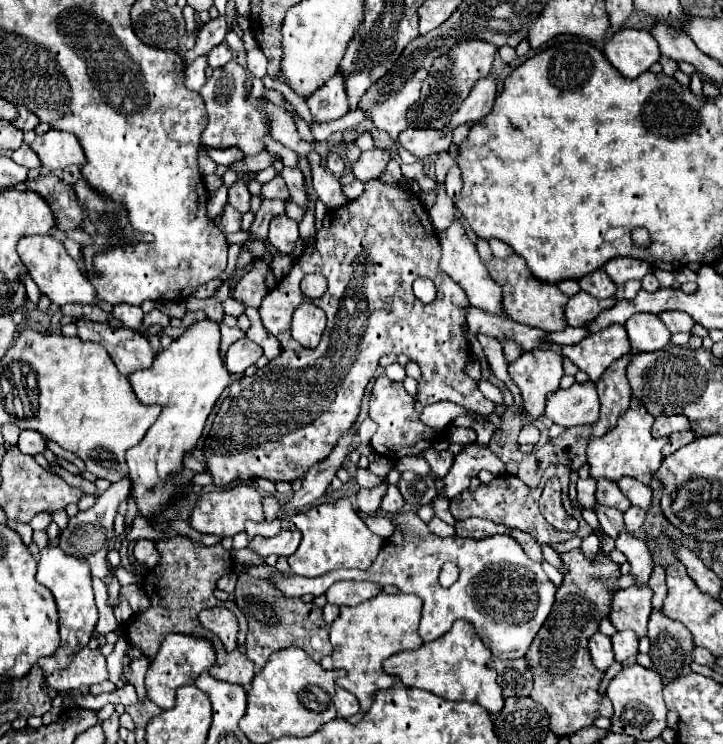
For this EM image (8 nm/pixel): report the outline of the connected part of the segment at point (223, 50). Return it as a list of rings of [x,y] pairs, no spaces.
[[[220,43],[218,47],[214,47],[214,49],[208,53],[208,65],[210,65],[212,69],[224,67],[230,59],[232,59],[232,51],[230,51],[224,43]]]

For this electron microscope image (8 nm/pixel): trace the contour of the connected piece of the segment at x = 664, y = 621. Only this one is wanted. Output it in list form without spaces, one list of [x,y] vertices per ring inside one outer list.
[[[652,611],[648,623],[650,637],[650,657],[654,671],[660,673],[666,681],[672,681],[680,675],[690,675],[692,669],[692,633],[680,623],[662,615],[662,611]]]

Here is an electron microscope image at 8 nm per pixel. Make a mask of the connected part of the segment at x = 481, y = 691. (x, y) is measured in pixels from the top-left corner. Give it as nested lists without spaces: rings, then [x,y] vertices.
[[[456,621],[452,629],[436,641],[424,643],[416,651],[404,651],[388,657],[382,667],[388,675],[398,675],[406,687],[426,689],[446,701],[470,701],[484,707],[488,713],[498,713],[504,707],[502,689],[496,683],[496,671],[488,667],[492,653],[484,647],[476,631],[466,621]]]

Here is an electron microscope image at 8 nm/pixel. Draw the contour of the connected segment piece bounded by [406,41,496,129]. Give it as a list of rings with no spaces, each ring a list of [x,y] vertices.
[[[468,41],[468,43],[456,45],[446,57],[436,59],[436,63],[430,67],[430,77],[422,87],[420,99],[410,107],[410,111],[406,115],[408,125],[420,127],[420,129],[444,127],[450,121],[450,117],[458,111],[462,101],[468,97],[474,83],[492,71],[494,53],[496,53],[496,47],[492,47],[490,43]]]

